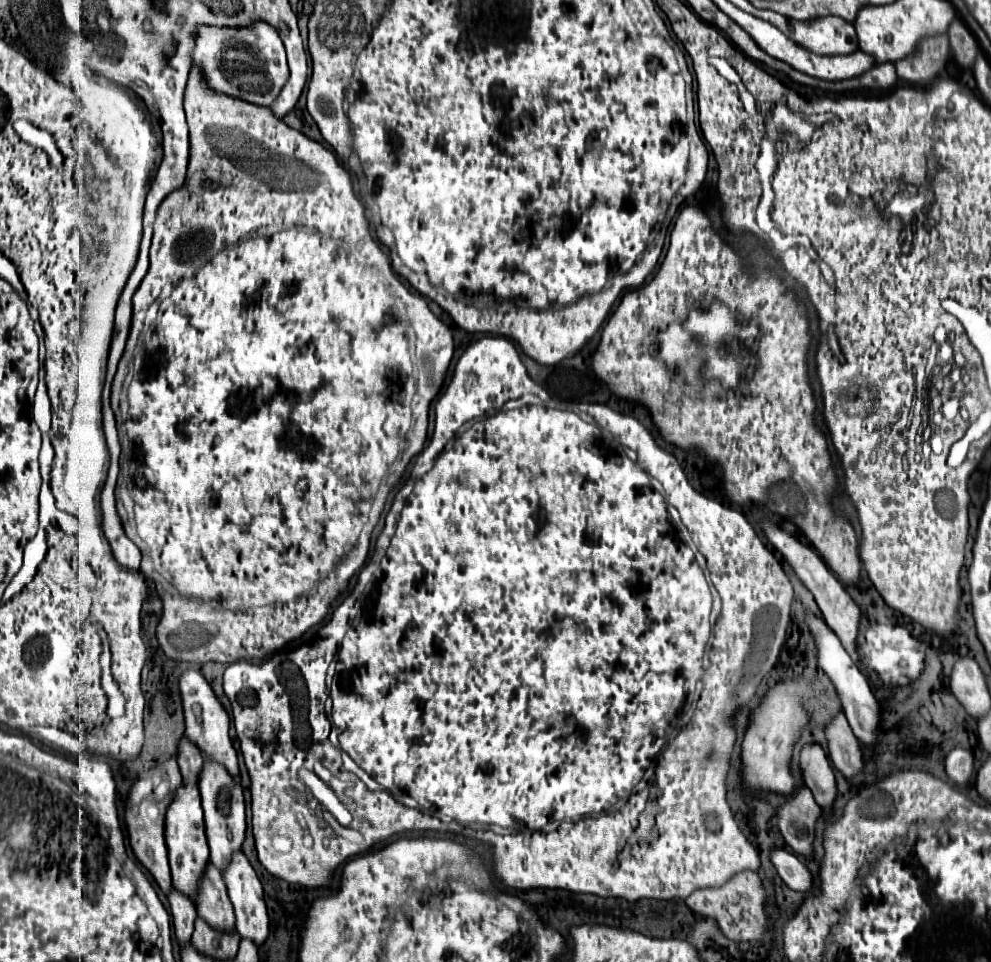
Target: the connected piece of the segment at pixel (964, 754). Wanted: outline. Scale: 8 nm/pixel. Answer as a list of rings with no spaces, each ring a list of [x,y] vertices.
[[[956,747],[946,757],[946,773],[952,783],[966,785],[974,773],[974,755],[962,747]]]

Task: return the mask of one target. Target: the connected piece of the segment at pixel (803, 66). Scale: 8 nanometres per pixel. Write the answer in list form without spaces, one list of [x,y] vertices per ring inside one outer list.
[[[798,47],[798,59],[778,59],[778,61],[784,61],[796,71],[802,71],[810,77],[824,81],[854,79],[858,75],[864,75],[866,71],[870,71],[870,67],[876,65],[874,57],[866,55],[864,51],[856,51],[842,57],[820,57],[802,47]]]

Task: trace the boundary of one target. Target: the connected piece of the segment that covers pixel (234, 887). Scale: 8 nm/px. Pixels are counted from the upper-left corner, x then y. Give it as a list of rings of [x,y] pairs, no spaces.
[[[242,851],[234,853],[234,857],[230,859],[230,865],[224,871],[224,881],[226,881],[228,895],[230,895],[230,901],[234,905],[234,911],[236,911],[236,929],[238,929],[240,937],[252,939],[252,943],[262,945],[270,935],[270,919],[268,919],[266,903],[264,903],[262,883],[260,883],[256,871],[252,869],[252,865],[248,863],[248,859],[244,857]]]

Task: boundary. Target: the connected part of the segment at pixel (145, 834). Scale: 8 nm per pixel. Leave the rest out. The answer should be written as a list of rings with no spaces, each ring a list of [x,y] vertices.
[[[174,759],[162,763],[156,769],[150,769],[140,775],[140,781],[134,783],[128,803],[126,803],[126,825],[130,833],[130,847],[136,859],[150,871],[160,889],[168,895],[172,889],[170,867],[168,867],[168,851],[164,841],[164,823],[166,823],[166,807],[170,807],[170,799],[174,799],[174,791],[180,787],[182,775],[178,771],[178,763]]]

